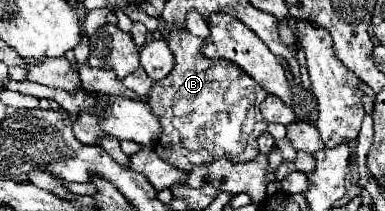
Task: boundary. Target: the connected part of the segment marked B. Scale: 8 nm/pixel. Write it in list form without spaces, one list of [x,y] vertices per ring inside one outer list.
[[[163,22],[161,26],[163,38],[169,44],[173,56],[175,56],[175,68],[159,82],[153,84],[149,92],[149,106],[155,108],[155,112],[161,116],[163,132],[159,136],[159,142],[155,144],[155,150],[161,158],[169,160],[173,166],[181,170],[191,170],[193,164],[207,164],[219,158],[231,158],[233,162],[249,162],[257,156],[257,136],[267,130],[267,120],[259,112],[259,104],[267,96],[267,92],[255,84],[239,66],[227,60],[209,60],[203,56],[201,46],[203,40],[189,34],[185,28],[177,28],[175,24]]]

